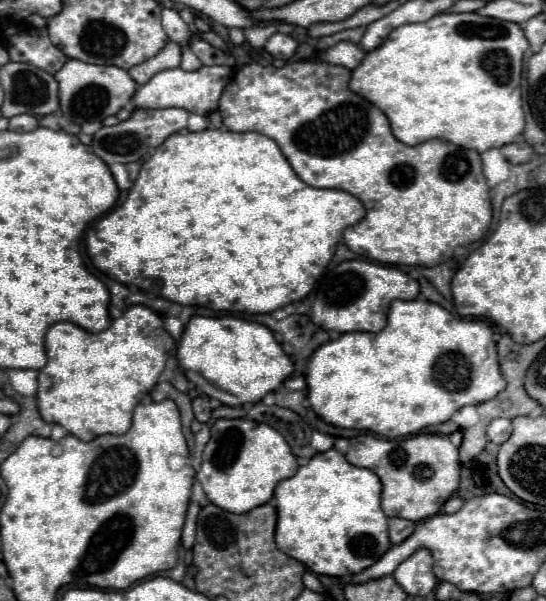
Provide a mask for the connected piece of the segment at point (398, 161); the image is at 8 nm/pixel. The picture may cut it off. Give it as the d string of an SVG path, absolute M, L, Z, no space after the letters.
M296 61L280 69L248 63L222 91L218 103L222 123L230 131L256 131L274 139L292 169L310 187L342 189L358 197L366 207L366 217L344 231L344 243L364 259L434 267L450 259L456 247L482 239L492 221L492 203L480 155L444 139L430 139L416 147L404 145L392 135L388 117L370 101L350 91L350 73L342 65L322 61Z

